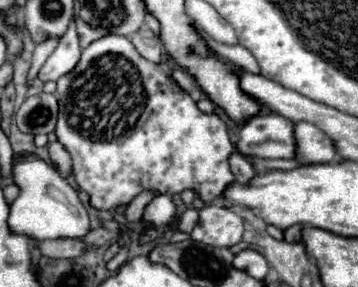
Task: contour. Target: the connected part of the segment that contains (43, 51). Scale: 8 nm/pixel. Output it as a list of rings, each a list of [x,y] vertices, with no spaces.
[[[46,39],[44,43],[36,45],[36,49],[34,49],[34,57],[32,57],[32,67],[30,67],[30,71],[28,71],[28,79],[26,79],[26,85],[28,85],[28,87],[30,87],[32,81],[36,79],[40,67],[42,67],[44,61],[48,59],[48,55],[56,49],[56,43],[58,43],[58,39]]]

